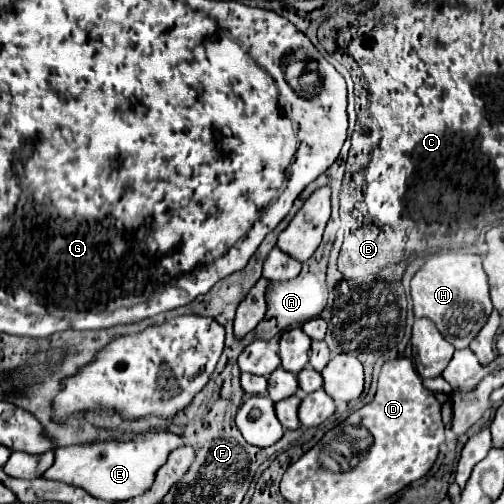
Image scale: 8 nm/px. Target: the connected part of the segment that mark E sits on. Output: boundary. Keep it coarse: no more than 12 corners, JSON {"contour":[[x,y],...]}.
{"contour":[[182,437],[96,441],[54,451],[44,477],[98,499],[152,485]]}

